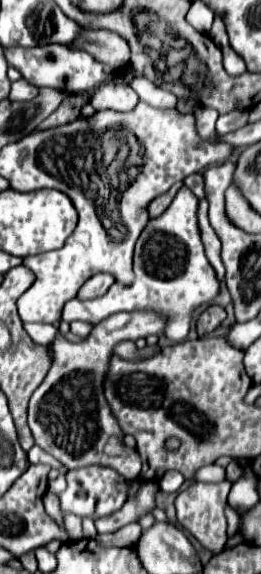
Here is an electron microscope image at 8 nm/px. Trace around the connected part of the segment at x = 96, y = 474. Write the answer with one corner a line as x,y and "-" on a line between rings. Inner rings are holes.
83,467
83,469
73,469
67,473
67,489
59,495
61,507
69,513
75,513
79,517
91,517
99,519
105,515
111,515
113,511
121,509
123,503
127,501
127,481
113,469
109,467

